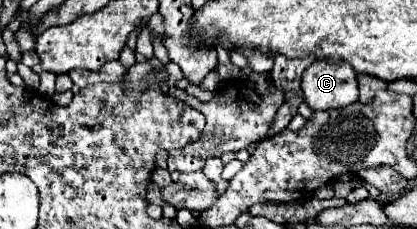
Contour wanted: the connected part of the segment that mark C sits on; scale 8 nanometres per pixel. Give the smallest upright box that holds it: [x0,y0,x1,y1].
[301,61,357,111]

